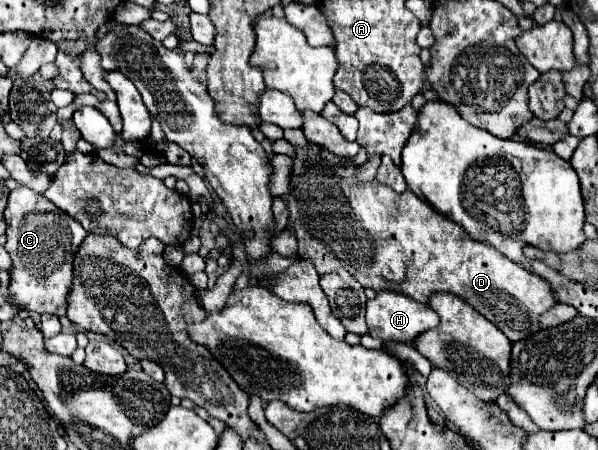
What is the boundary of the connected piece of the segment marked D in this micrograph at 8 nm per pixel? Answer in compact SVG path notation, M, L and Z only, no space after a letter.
M314 144L296 148L290 194L286 194L286 202L290 210L288 228L292 228L298 238L298 258L310 260L318 274L344 268L364 288L406 294L422 304L428 304L434 292L452 292L496 324L510 342L518 342L530 332L540 330L540 316L556 304L550 284L544 278L508 260L494 246L472 240L462 226L446 216L440 216L440 212L436 212L426 200L418 198L412 190L396 194L394 190L380 186L376 180L358 186L354 172L354 166L346 166L344 158L328 152L326 148Z

